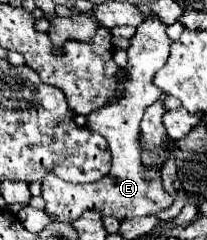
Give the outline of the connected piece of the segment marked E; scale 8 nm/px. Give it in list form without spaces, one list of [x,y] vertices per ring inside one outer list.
[[[145,20],[137,34],[131,38],[129,46],[129,60],[123,68],[125,76],[123,82],[117,82],[117,100],[99,108],[97,112],[87,114],[85,128],[99,132],[113,154],[113,166],[107,176],[93,184],[71,184],[57,176],[43,178],[43,198],[47,202],[45,212],[57,222],[73,222],[85,210],[95,208],[103,212],[103,216],[115,216],[119,220],[127,220],[133,216],[155,216],[159,210],[165,210],[173,204],[173,198],[163,188],[151,188],[149,180],[157,180],[157,172],[147,172],[141,166],[141,146],[139,146],[139,124],[145,114],[145,108],[159,100],[161,90],[153,84],[155,72],[165,64],[169,56],[169,38],[165,28],[159,20]]]

